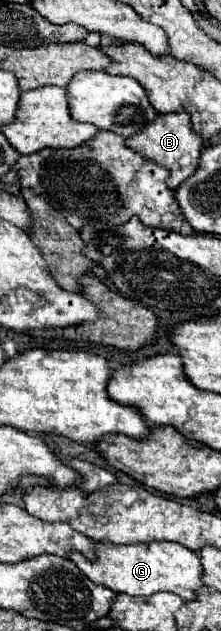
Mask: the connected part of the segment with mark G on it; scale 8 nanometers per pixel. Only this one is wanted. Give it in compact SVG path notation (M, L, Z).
M149 542L133 546L115 546L115 544L97 544L95 560L89 560L77 550L71 550L69 558L79 566L79 570L95 584L101 584L113 592L123 592L131 596L151 596L155 592L173 592L185 602L195 598L195 590L203 586L201 582L201 562L193 550L187 550L175 542Z

